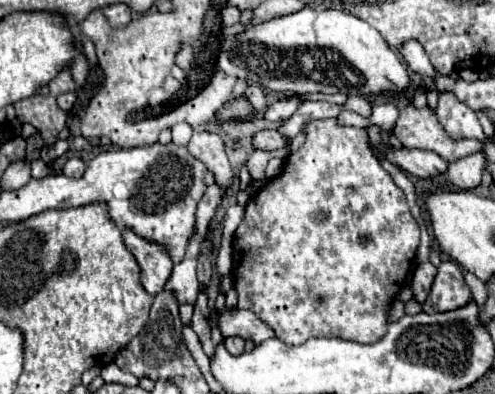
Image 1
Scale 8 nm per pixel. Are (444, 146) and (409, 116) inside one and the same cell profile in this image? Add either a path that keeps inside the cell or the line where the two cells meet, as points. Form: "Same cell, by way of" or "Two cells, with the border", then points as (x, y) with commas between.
Same cell, by way of (428, 122)

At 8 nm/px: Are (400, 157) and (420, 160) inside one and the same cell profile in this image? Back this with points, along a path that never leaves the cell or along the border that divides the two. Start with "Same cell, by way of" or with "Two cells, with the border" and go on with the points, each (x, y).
Same cell, by way of (410, 159)

